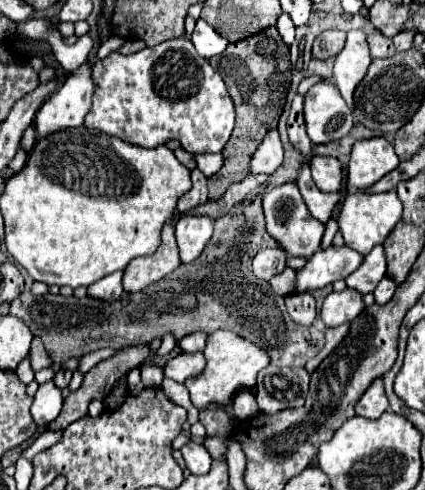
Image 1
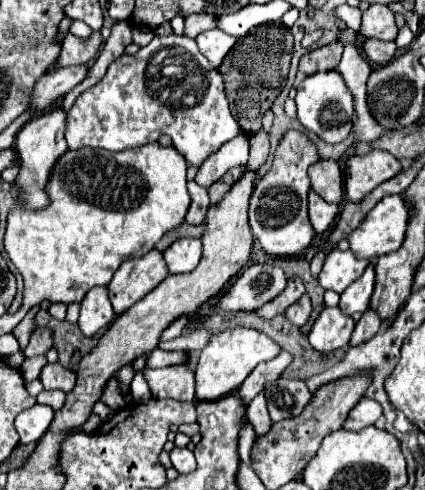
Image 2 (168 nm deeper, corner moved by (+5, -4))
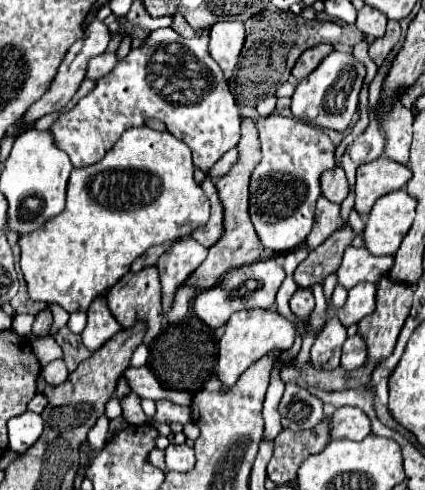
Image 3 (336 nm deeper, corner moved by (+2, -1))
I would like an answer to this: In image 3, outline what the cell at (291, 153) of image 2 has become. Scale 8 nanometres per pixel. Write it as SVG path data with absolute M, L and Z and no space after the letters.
M270 115L256 125L262 145L262 161L250 179L250 217L266 249L288 253L302 245L312 231L314 207L320 197L320 175L336 165L334 145L320 127L294 117Z

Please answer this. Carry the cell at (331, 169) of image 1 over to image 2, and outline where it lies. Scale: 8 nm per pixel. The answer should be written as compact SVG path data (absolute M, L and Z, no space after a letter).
M319 160L309 168L311 188L327 202L339 204L343 200L341 168L335 160Z

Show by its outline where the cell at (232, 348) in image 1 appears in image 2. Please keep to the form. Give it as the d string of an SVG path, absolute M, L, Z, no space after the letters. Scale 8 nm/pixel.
M231 328L213 336L213 340L203 348L199 356L199 364L195 370L197 380L197 398L199 400L219 400L235 390L245 382L245 378L253 372L259 362L271 360L279 356L281 346L273 342L267 334L255 328Z

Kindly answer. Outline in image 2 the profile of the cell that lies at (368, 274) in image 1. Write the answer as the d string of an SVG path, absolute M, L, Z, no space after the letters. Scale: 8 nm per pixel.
M369 266L361 278L357 278L343 294L339 302L339 310L347 316L353 314L363 314L369 308L369 298L373 294L373 280L375 280L375 270Z

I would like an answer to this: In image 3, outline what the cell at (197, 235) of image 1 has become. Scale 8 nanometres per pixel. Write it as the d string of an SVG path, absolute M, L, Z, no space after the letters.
M184 237L158 259L164 313L168 313L178 285L182 285L188 279L188 275L196 271L196 267L206 259L206 253L208 249L196 243L196 239Z

